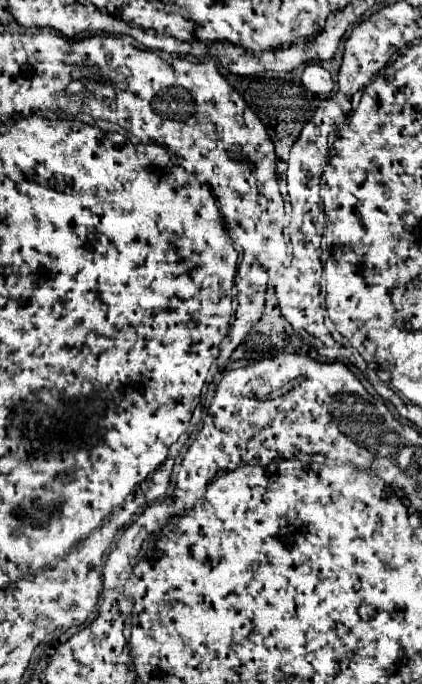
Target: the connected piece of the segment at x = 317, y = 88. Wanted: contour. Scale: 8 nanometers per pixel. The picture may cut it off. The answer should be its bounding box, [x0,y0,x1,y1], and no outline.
[302,63,334,93]

